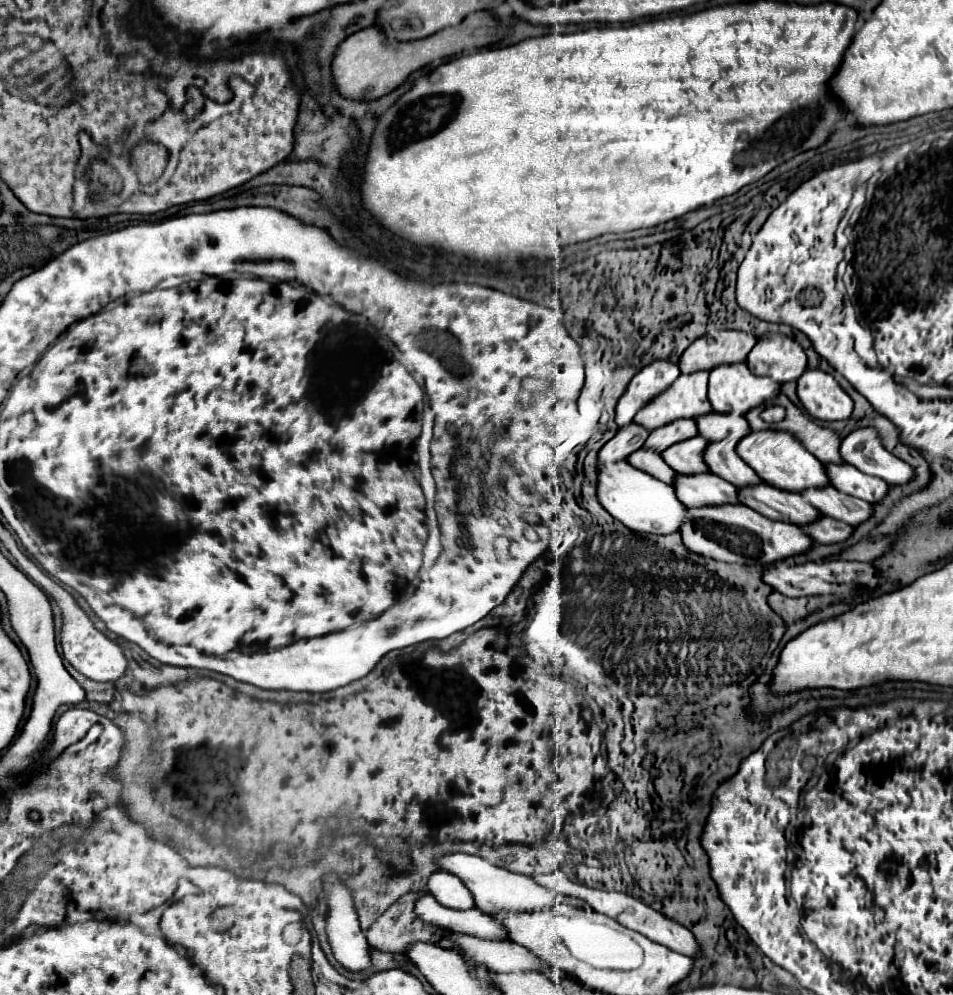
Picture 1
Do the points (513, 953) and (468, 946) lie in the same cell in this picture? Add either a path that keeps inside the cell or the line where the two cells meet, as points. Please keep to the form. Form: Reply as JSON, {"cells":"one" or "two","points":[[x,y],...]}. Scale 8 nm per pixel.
{"cells":"one","points":[[491,950]]}

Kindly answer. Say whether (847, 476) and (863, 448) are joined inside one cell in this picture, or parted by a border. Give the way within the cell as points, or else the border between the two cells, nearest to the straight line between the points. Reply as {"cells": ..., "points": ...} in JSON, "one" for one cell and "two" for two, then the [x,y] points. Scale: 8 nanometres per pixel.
{"cells":"two","points":[[843,462],[856,467],[858,471],[866,475],[883,479],[886,483],[890,484]]}

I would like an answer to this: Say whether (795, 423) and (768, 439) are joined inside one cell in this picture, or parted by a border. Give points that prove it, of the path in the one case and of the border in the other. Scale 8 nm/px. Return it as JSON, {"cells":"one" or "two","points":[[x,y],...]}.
{"cells":"two","points":[[751,431],[771,428],[789,431],[802,443],[806,451],[809,451],[824,464]]}

